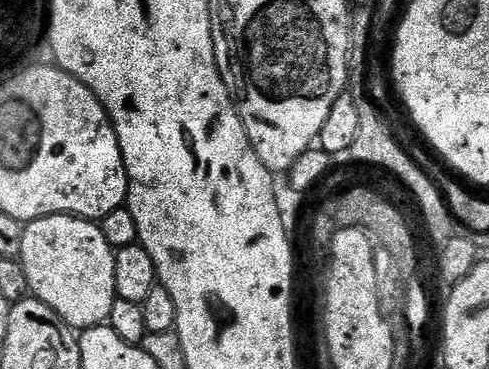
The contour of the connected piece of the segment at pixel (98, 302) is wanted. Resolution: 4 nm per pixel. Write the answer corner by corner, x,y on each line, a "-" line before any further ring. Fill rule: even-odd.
45,216
25,225
20,259
24,274
28,274
30,296
47,304
68,327
85,330
105,325
112,314
116,299
114,254
95,221

